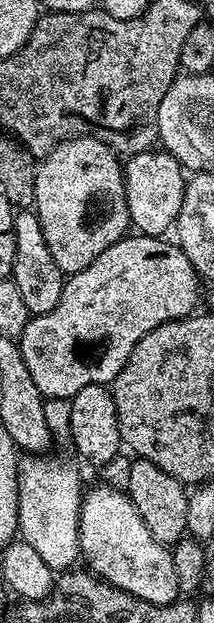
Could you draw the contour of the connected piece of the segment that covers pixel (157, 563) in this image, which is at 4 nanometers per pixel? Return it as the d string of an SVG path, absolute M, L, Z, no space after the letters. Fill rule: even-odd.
M103 485L87 491L80 503L80 552L83 561L88 561L87 569L143 602L168 606L177 601L182 593L169 547L150 536L150 528L123 489Z

